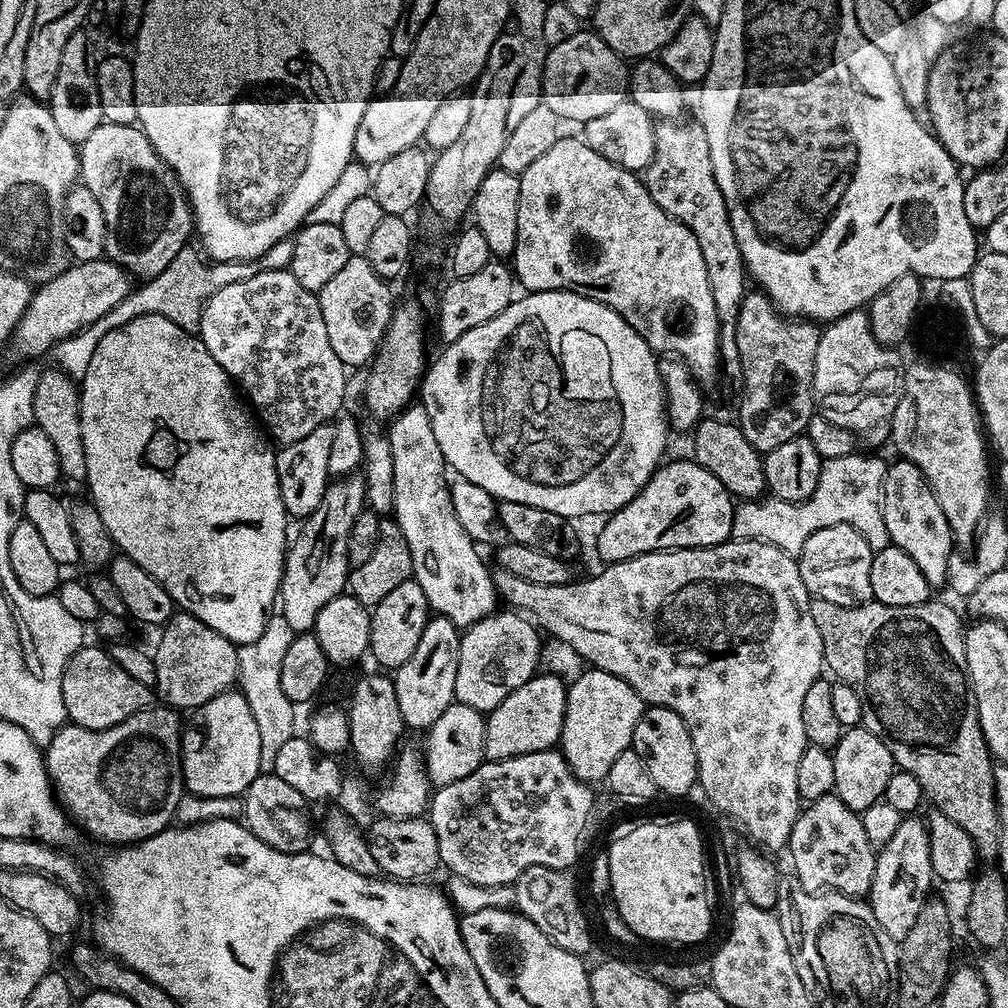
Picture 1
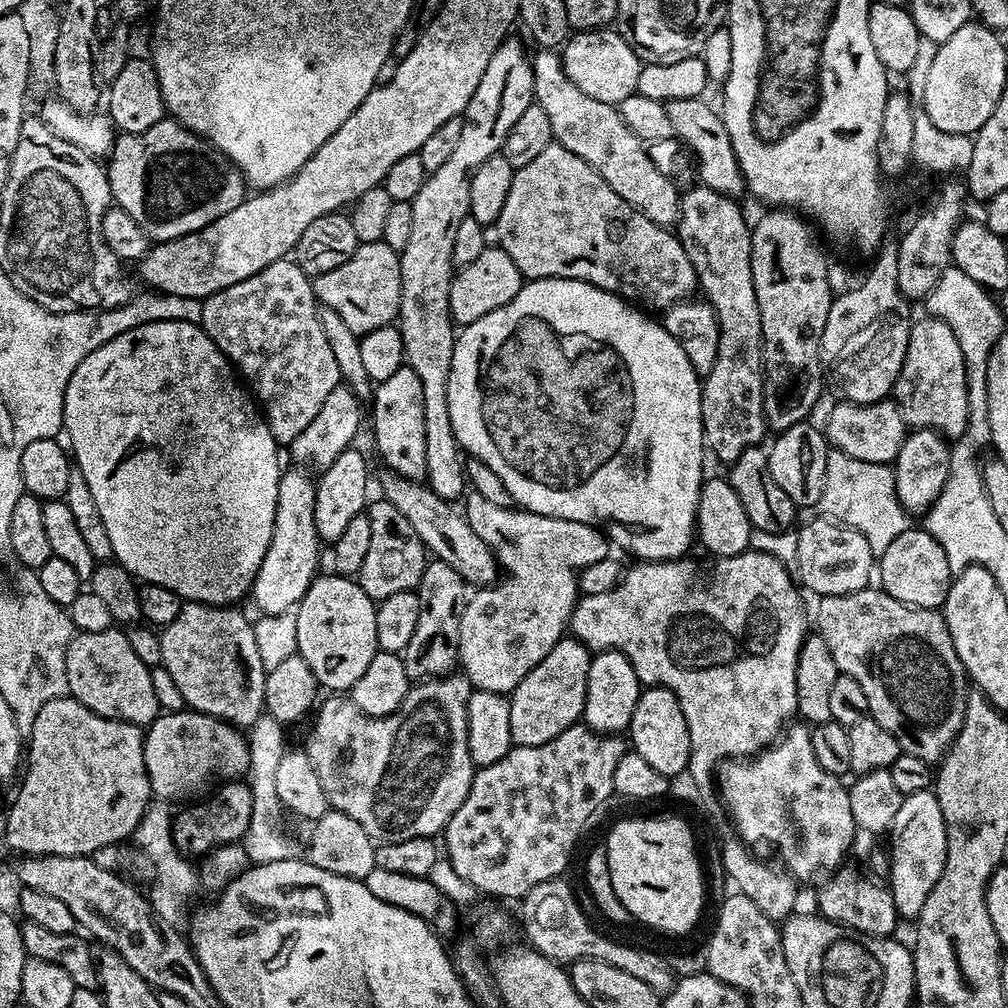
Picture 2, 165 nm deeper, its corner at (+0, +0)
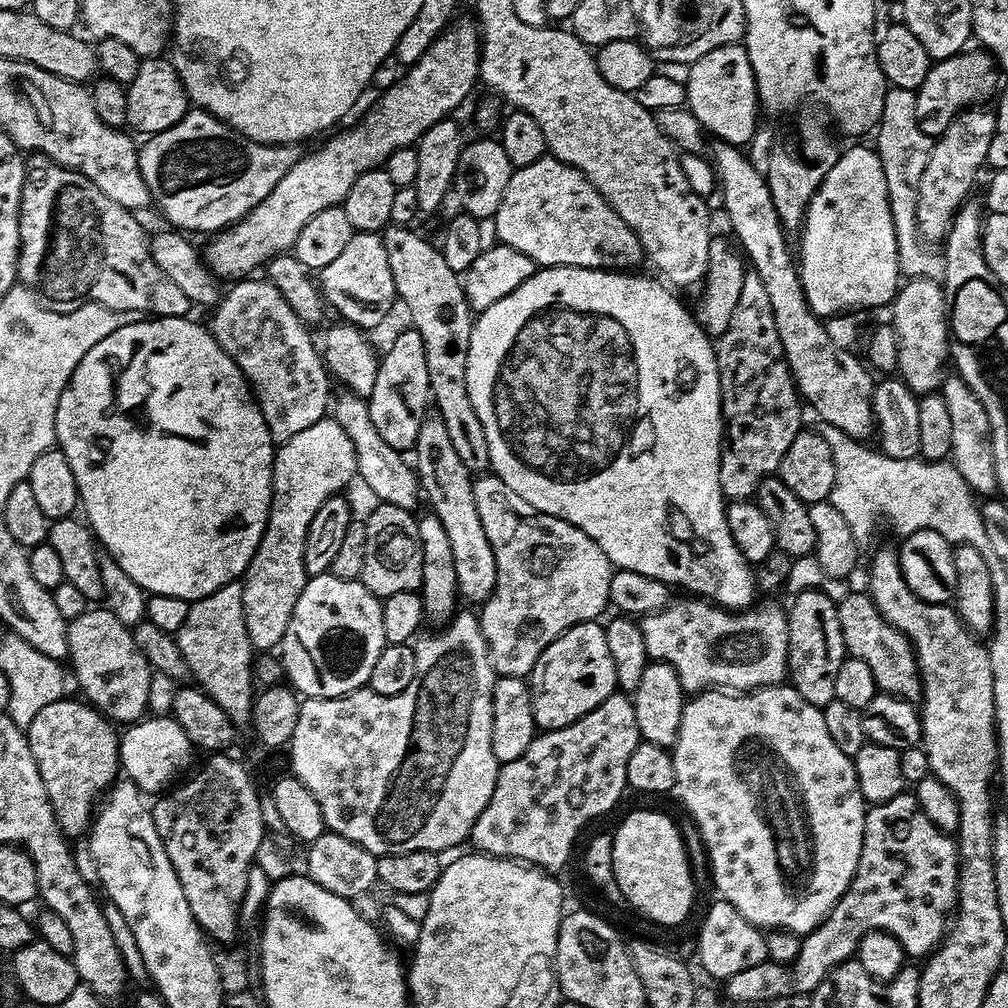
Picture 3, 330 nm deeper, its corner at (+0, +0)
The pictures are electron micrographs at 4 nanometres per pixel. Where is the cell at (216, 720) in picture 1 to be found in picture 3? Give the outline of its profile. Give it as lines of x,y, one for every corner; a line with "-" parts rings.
152,714
129,723
125,728
128,729
120,736
120,765
123,775
141,792
163,793
179,772
189,771
188,763
192,760
194,745
186,738
186,730
182,730
182,726
178,726
178,722
171,715

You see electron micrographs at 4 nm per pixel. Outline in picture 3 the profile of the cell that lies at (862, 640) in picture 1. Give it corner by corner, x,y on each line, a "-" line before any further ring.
849,591
838,604
838,622
842,622
842,638
848,656
856,656
874,673
874,682
880,692
889,692
904,700
919,701
922,696
920,668
916,665
916,651
905,636
897,630
874,606
872,597
863,591

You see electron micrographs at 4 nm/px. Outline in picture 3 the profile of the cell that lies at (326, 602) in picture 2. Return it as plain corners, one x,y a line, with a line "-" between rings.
331,574
309,576
304,583
298,602
294,602
294,614
290,614
290,626
278,645
278,659
284,666
287,683
301,697
314,700
339,701
349,692
363,688
374,671
374,662
382,654
386,641
382,630
382,600
359,580
347,580

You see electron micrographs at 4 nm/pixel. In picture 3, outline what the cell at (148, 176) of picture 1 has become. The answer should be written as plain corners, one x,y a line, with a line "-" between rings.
193,107
170,130
153,132
147,137
145,144
139,145
140,170
142,178
152,195
152,204
160,207
160,212
169,220
171,227
185,233
208,232
215,234
236,223
237,220
252,211
278,182
282,182
282,174
294,166
302,155
295,144
263,144
246,138
235,132
229,124
224,124
216,116
211,116
203,108

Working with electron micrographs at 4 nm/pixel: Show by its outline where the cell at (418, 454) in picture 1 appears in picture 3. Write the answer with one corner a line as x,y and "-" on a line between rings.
408,326
392,340
388,353
379,357
378,379
374,381
374,390
366,397
370,418
378,434
394,450
407,453
415,449
418,438
418,426
422,426
430,408
428,375
426,374
426,350
422,346
422,334

